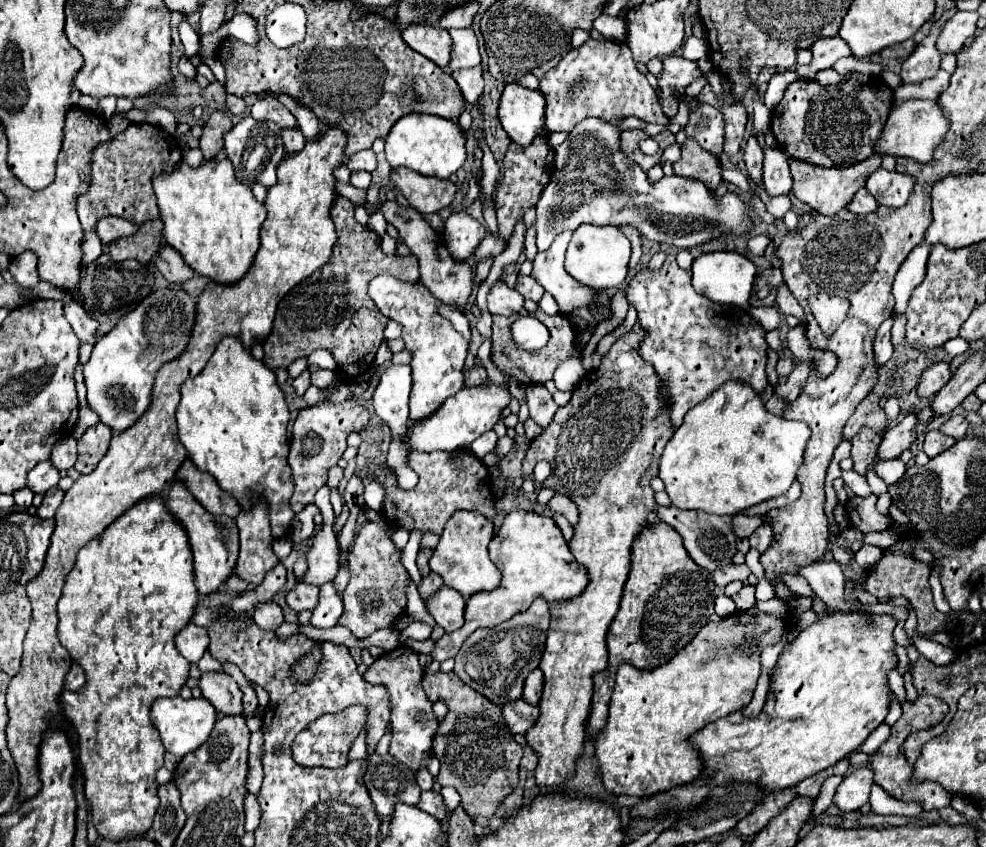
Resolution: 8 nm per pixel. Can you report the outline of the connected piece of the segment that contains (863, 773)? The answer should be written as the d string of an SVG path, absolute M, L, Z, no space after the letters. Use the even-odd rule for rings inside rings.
M860 767L844 777L840 787L836 789L834 803L842 811L860 809L864 803L868 803L872 785L874 785L874 771L870 767Z

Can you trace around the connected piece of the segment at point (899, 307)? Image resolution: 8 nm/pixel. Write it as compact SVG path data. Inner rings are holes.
M920 243L916 249L912 249L912 253L906 257L906 261L900 265L900 269L896 273L892 293L896 297L894 311L898 315L906 313L906 307L908 307L912 291L924 281L928 253L930 253L930 245L928 243Z

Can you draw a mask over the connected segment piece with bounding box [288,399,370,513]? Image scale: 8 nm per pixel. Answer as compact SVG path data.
M346 399L342 403L318 403L312 407L304 407L294 423L292 429L292 445L288 463L292 467L292 481L294 481L294 493L290 499L290 507L294 513L300 513L308 503L314 501L314 493L326 485L328 469L338 463L346 449L346 437L348 433L364 431L370 421L370 411L362 407L356 399Z

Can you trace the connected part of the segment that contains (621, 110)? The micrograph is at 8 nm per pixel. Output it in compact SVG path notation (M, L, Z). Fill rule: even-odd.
M588 39L580 49L570 51L540 79L540 91L546 97L548 131L572 131L572 127L584 117L600 117L604 121L612 121L616 117L634 115L648 123L668 125L668 117L664 117L660 109L656 91L636 69L626 43Z

